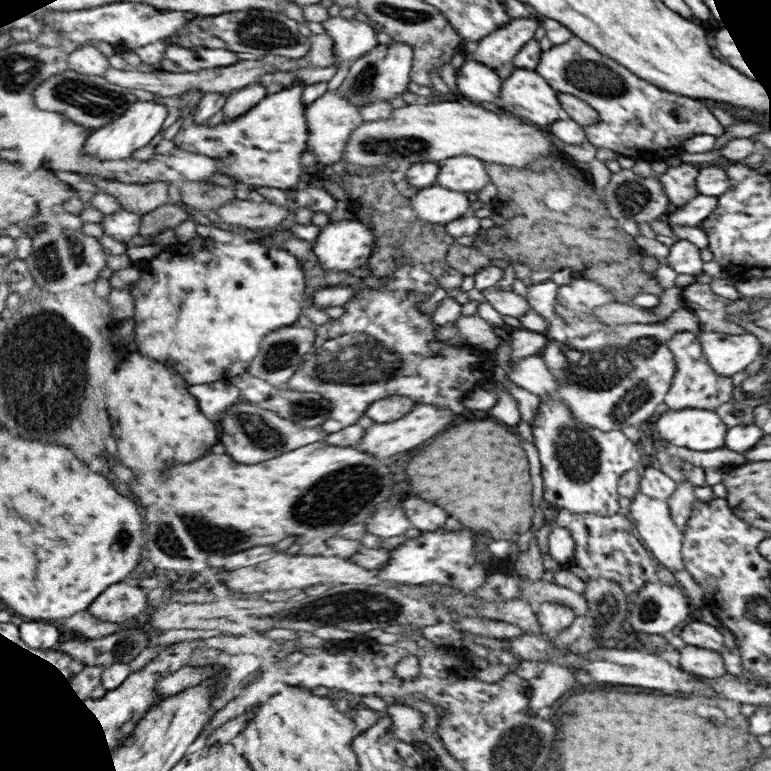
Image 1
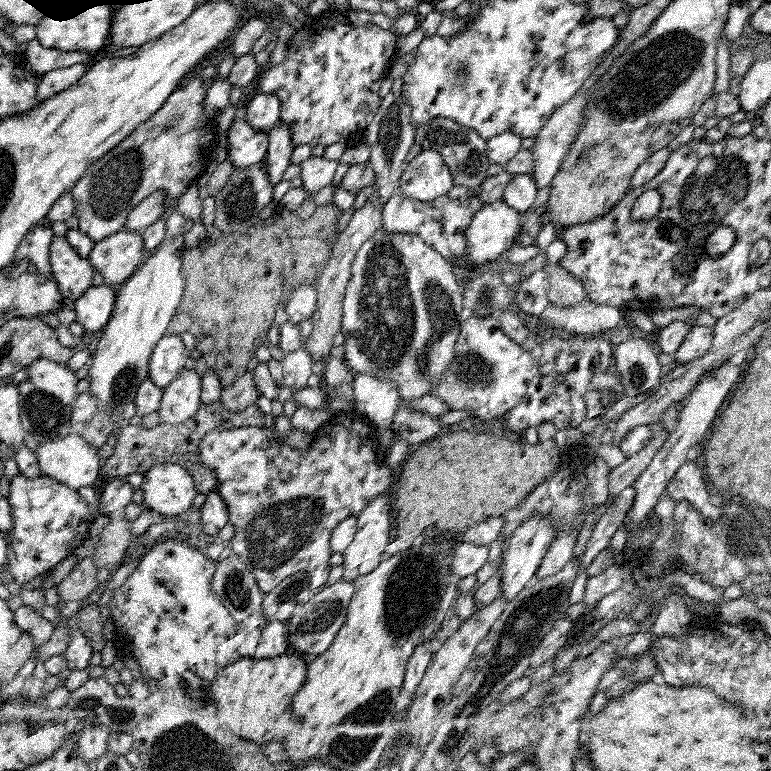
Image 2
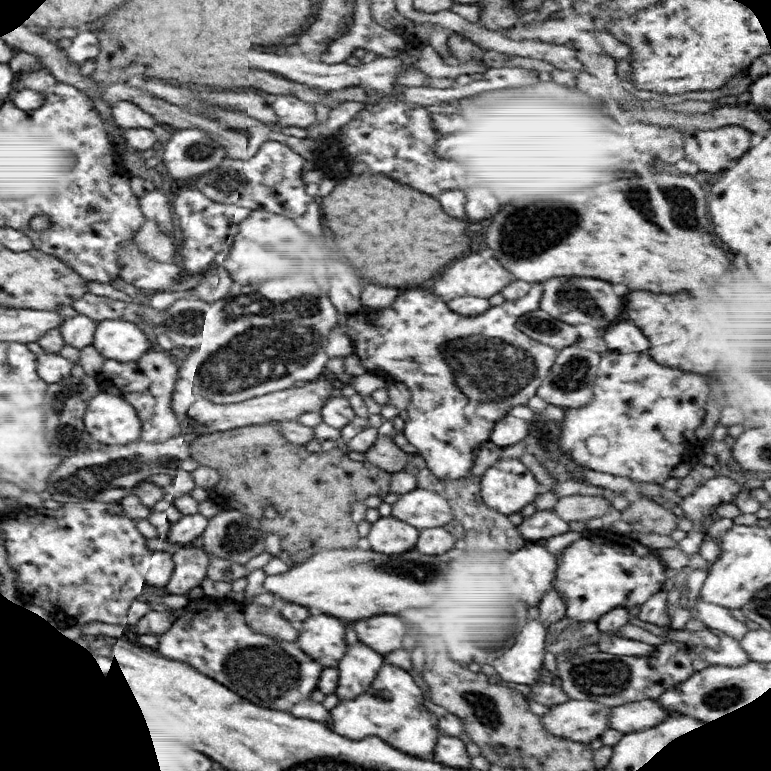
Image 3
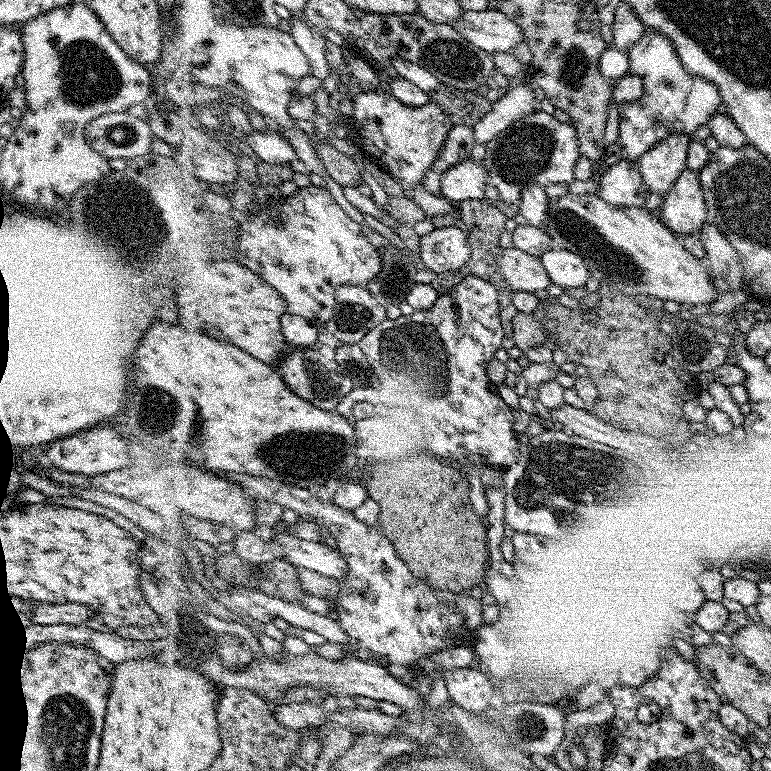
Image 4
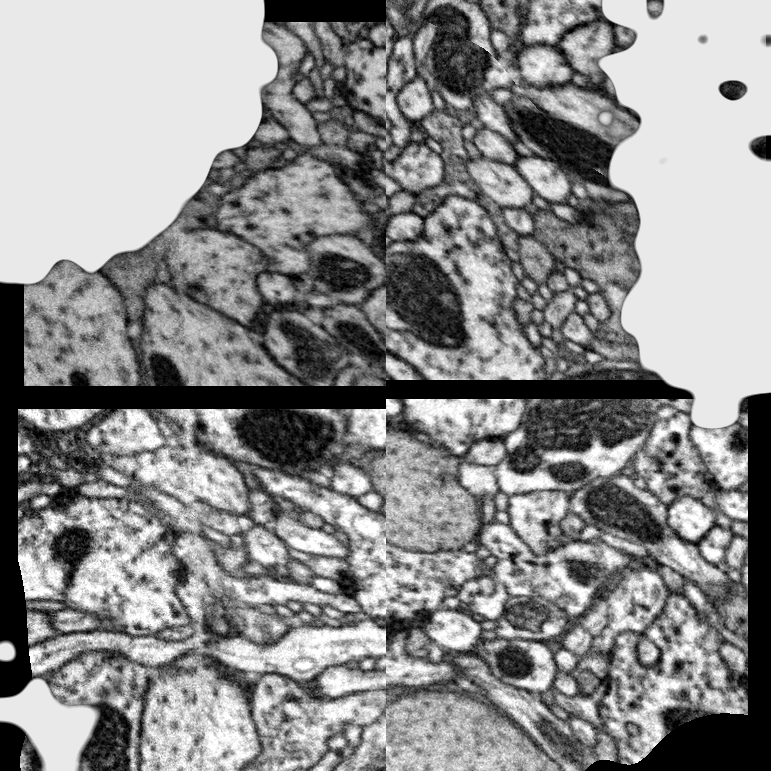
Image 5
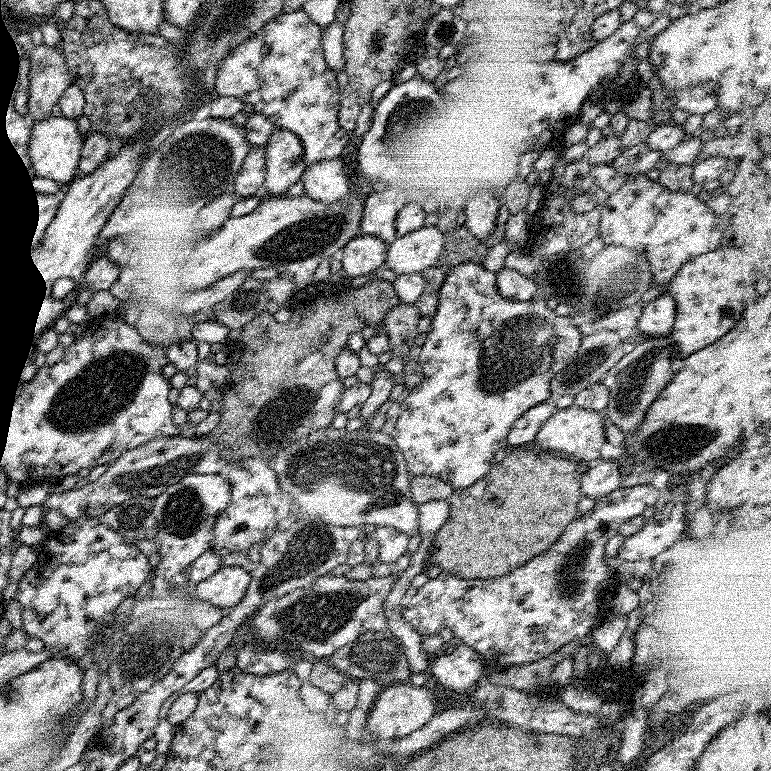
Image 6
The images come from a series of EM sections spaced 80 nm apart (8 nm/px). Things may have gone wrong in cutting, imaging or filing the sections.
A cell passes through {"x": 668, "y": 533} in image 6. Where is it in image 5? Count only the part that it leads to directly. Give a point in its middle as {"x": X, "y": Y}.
{"x": 308, "y": 540}

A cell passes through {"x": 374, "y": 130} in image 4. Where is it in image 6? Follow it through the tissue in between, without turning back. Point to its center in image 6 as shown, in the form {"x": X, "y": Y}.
{"x": 534, "y": 97}

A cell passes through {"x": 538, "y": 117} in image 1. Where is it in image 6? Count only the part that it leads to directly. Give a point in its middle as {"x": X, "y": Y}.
{"x": 247, "y": 181}

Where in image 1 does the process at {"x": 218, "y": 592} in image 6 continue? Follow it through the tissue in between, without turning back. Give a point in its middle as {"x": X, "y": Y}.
{"x": 702, "y": 430}

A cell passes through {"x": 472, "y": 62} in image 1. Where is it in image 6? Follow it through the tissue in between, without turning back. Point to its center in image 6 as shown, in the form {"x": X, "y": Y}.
{"x": 323, "y": 182}

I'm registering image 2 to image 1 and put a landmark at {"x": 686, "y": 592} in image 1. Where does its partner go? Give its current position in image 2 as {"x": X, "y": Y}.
{"x": 632, "y": 322}

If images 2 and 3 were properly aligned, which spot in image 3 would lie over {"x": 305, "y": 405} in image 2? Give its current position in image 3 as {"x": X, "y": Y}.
{"x": 369, "y": 396}

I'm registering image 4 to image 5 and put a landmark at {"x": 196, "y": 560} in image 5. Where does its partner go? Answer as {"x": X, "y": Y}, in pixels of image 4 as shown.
{"x": 172, "y": 567}

